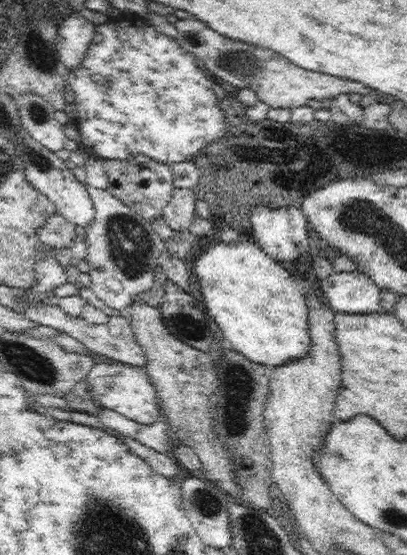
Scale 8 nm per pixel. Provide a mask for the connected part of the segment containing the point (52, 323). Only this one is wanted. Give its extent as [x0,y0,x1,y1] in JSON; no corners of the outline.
[23,304,145,368]

